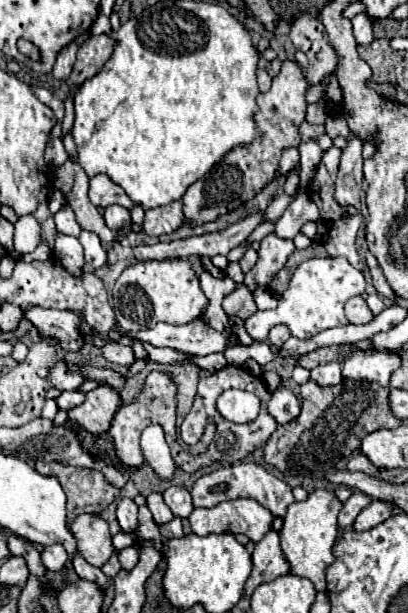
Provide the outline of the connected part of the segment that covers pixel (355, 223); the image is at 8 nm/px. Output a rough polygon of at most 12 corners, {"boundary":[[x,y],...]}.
{"boundary":[[357,214],[349,222],[335,222],[325,248],[343,256],[357,270],[363,262],[355,248],[355,236],[363,222]]}

